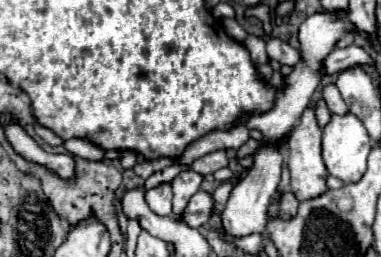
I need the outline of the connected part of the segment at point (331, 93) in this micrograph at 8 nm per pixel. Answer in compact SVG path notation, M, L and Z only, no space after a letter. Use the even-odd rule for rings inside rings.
M334 85L324 87L324 101L326 101L330 113L334 113L334 115L346 115L348 113L348 105L342 101L340 91Z

